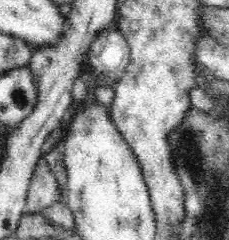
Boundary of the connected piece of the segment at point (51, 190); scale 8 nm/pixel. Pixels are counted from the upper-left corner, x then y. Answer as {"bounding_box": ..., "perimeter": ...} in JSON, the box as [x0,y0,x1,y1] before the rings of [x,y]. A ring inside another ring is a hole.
{"bounding_box":[25,156,59,214],"perimeter":[[[45,156],[38,159],[36,171],[27,194],[25,213],[37,214],[59,201],[59,184],[55,179],[55,173],[51,171]]]}

